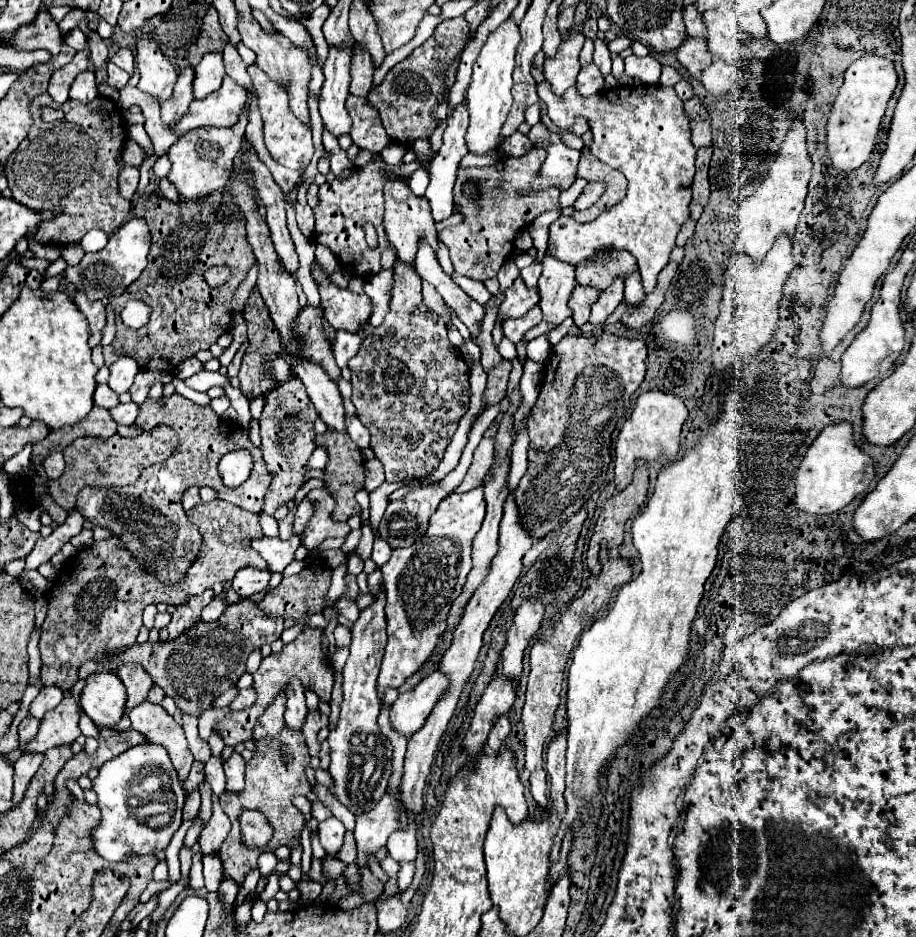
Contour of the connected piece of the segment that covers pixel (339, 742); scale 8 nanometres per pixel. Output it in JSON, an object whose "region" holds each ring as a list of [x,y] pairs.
{"region":[[[380,587],[380,591],[374,595],[372,603],[360,611],[360,619],[352,625],[352,645],[350,654],[344,665],[344,701],[340,707],[340,721],[334,731],[328,735],[330,743],[330,775],[336,779],[336,791],[334,795],[354,813],[360,815],[364,811],[370,811],[376,807],[376,803],[382,799],[386,793],[386,783],[392,773],[392,743],[380,733],[376,717],[380,713],[380,699],[376,695],[376,679],[380,673],[381,662],[386,647],[386,615],[384,615],[384,605],[386,605],[386,591]]]}

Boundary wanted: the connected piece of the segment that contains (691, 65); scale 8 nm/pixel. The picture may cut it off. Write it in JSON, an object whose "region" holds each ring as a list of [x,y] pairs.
{"region":[[[686,37],[682,47],[676,51],[676,59],[686,67],[692,79],[700,79],[702,71],[712,63],[712,55],[708,53],[706,39],[692,39],[692,37]]]}

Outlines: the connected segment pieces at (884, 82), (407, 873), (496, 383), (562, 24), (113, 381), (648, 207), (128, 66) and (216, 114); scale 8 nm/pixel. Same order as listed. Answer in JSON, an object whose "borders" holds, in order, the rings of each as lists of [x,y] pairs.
{"borders":[[[[864,55],[862,59],[854,61],[844,73],[844,85],[834,101],[830,119],[828,119],[828,135],[826,145],[834,167],[842,171],[852,171],[868,161],[870,153],[874,151],[876,137],[880,131],[880,123],[898,83],[898,75],[894,63],[880,55]]],[[[400,863],[400,871],[396,875],[396,881],[398,881],[398,891],[406,891],[412,883],[412,877],[414,877],[414,871],[416,871],[416,865],[414,863]]],[[[504,361],[494,371],[490,371],[488,385],[486,385],[486,391],[484,391],[484,407],[490,405],[490,403],[500,403],[502,401],[502,397],[506,393],[506,383],[508,383],[510,369],[512,369],[512,363]]],[[[566,7],[558,17],[558,31],[566,35],[572,31],[572,27],[574,27],[574,7]]],[[[122,357],[116,363],[110,365],[110,381],[108,385],[112,387],[112,391],[116,393],[124,393],[132,387],[134,377],[140,373],[140,367],[136,365],[134,359],[130,357]]],[[[548,81],[538,85],[538,95],[548,107],[550,121],[560,129],[571,127],[577,116],[586,117],[588,125],[594,133],[592,141],[592,153],[606,165],[622,171],[628,179],[628,193],[626,197],[616,203],[612,209],[606,209],[602,215],[598,215],[594,221],[578,223],[572,217],[558,217],[550,225],[550,239],[548,239],[548,253],[564,263],[570,263],[572,267],[586,263],[594,259],[600,251],[628,251],[636,259],[640,259],[640,275],[642,285],[646,293],[652,293],[656,287],[656,277],[662,271],[662,267],[668,265],[670,251],[676,247],[676,235],[680,227],[686,223],[690,211],[690,197],[692,197],[692,179],[694,179],[694,159],[696,149],[690,141],[690,119],[684,113],[682,101],[678,99],[676,91],[672,87],[662,85],[632,85],[632,87],[618,87],[612,91],[600,91],[588,99],[578,95],[574,91],[576,87],[570,87],[564,97],[552,95]]],[[[122,47],[118,49],[114,55],[112,55],[112,61],[122,67],[126,73],[134,73],[134,53],[128,49],[128,47]]],[[[226,77],[218,91],[206,99],[194,99],[188,113],[172,125],[170,131],[174,135],[184,135],[198,127],[232,127],[238,121],[244,103],[246,99],[240,99],[240,85]]]]}

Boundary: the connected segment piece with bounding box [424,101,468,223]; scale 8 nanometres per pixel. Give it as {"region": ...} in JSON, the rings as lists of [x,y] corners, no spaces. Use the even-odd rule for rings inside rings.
{"region":[[[466,101],[462,105],[458,105],[452,113],[452,117],[448,119],[448,127],[444,133],[444,145],[440,147],[440,151],[436,153],[436,157],[430,163],[430,185],[426,189],[426,199],[430,201],[432,207],[432,217],[436,223],[448,219],[454,211],[454,183],[456,183],[456,173],[458,173],[458,163],[462,161],[462,157],[468,153],[466,143],[464,143],[464,133],[468,127],[468,111],[466,111]]]}

